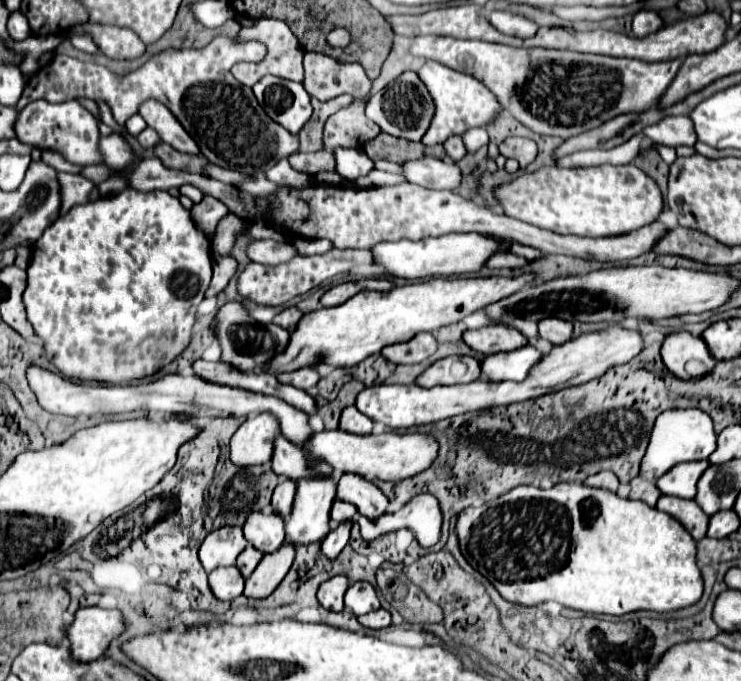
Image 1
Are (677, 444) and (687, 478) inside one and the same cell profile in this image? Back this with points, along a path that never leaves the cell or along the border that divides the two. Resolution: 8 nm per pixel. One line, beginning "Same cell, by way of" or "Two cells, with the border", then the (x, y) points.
Two cells, with the border (656, 480), (657, 478), (663, 477), (666, 473), (668, 473), (668, 471), (671, 470), (673, 466), (679, 465), (680, 463), (709, 459)

